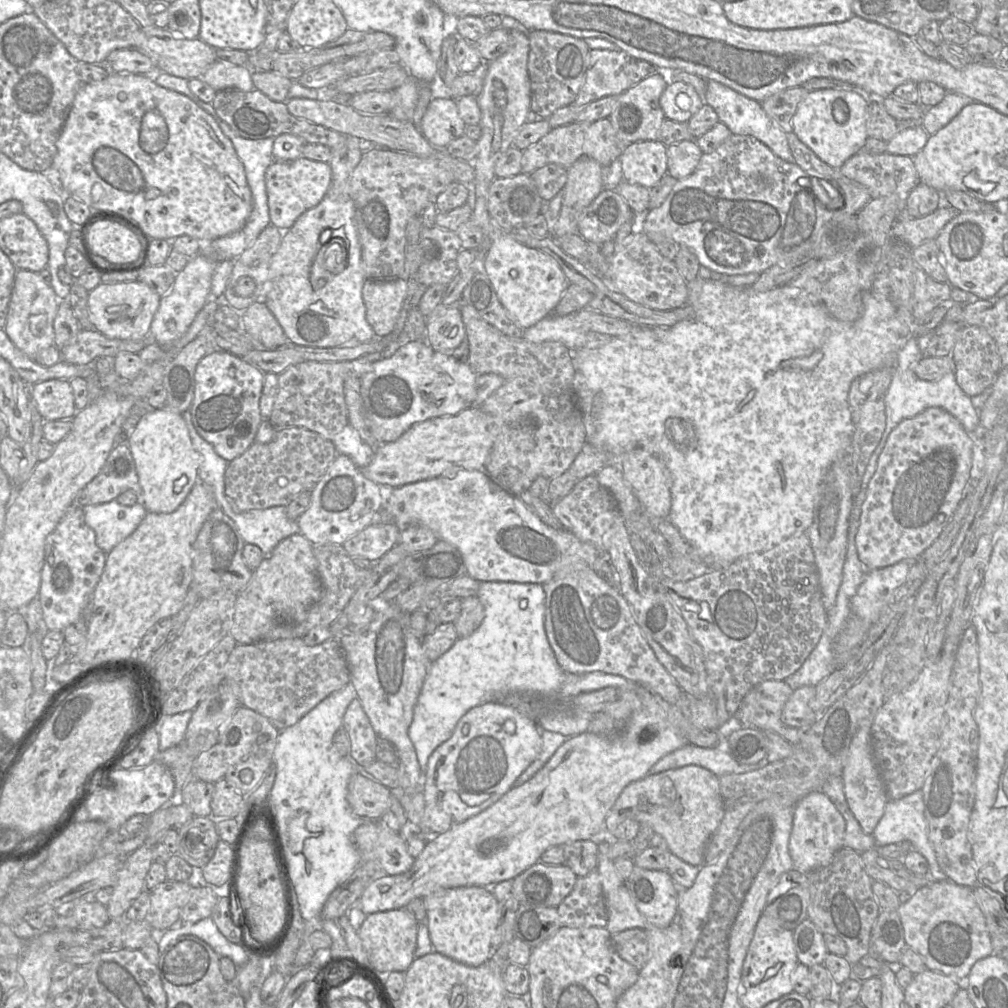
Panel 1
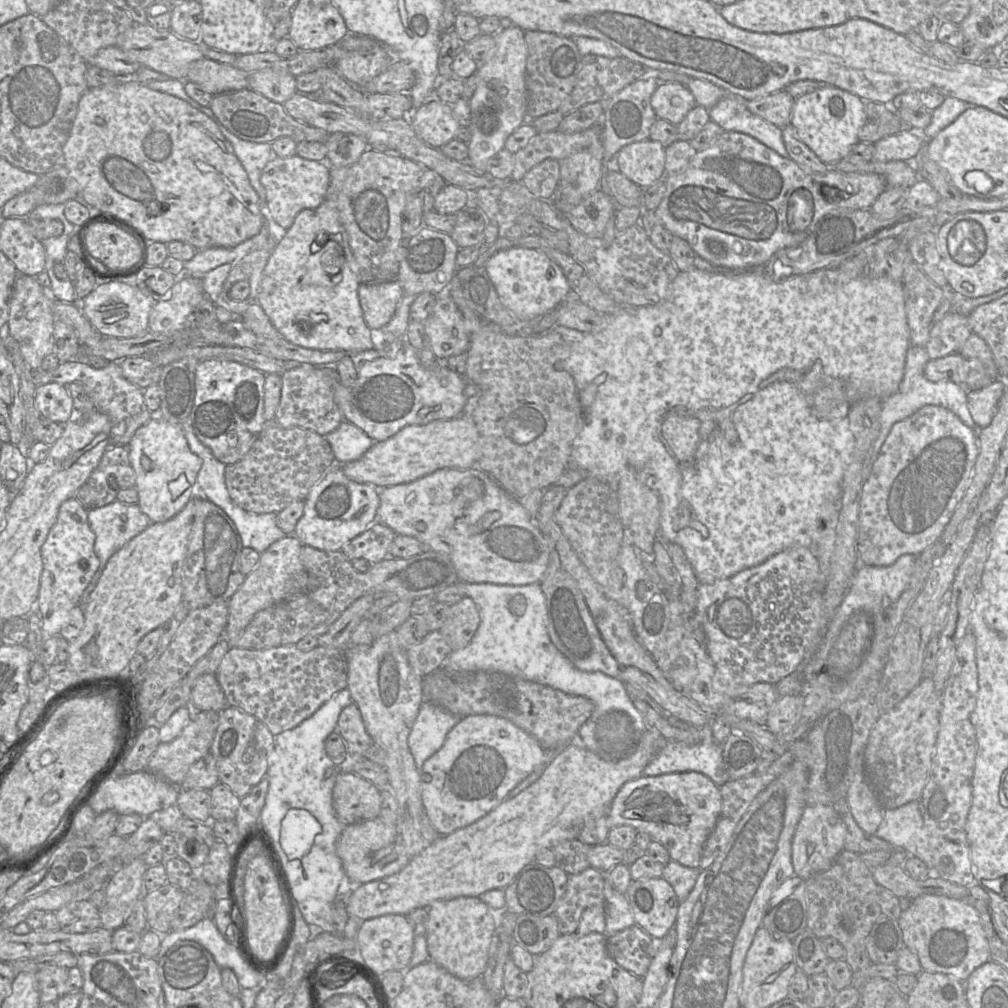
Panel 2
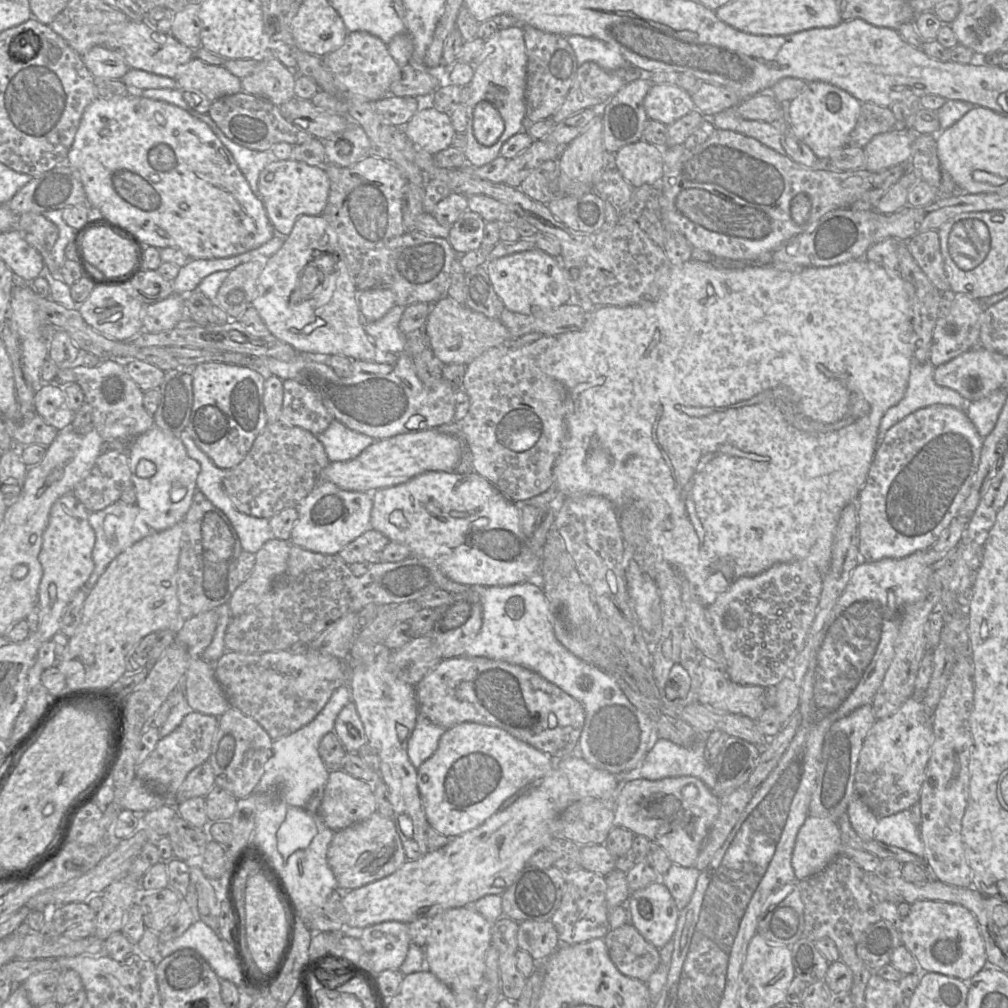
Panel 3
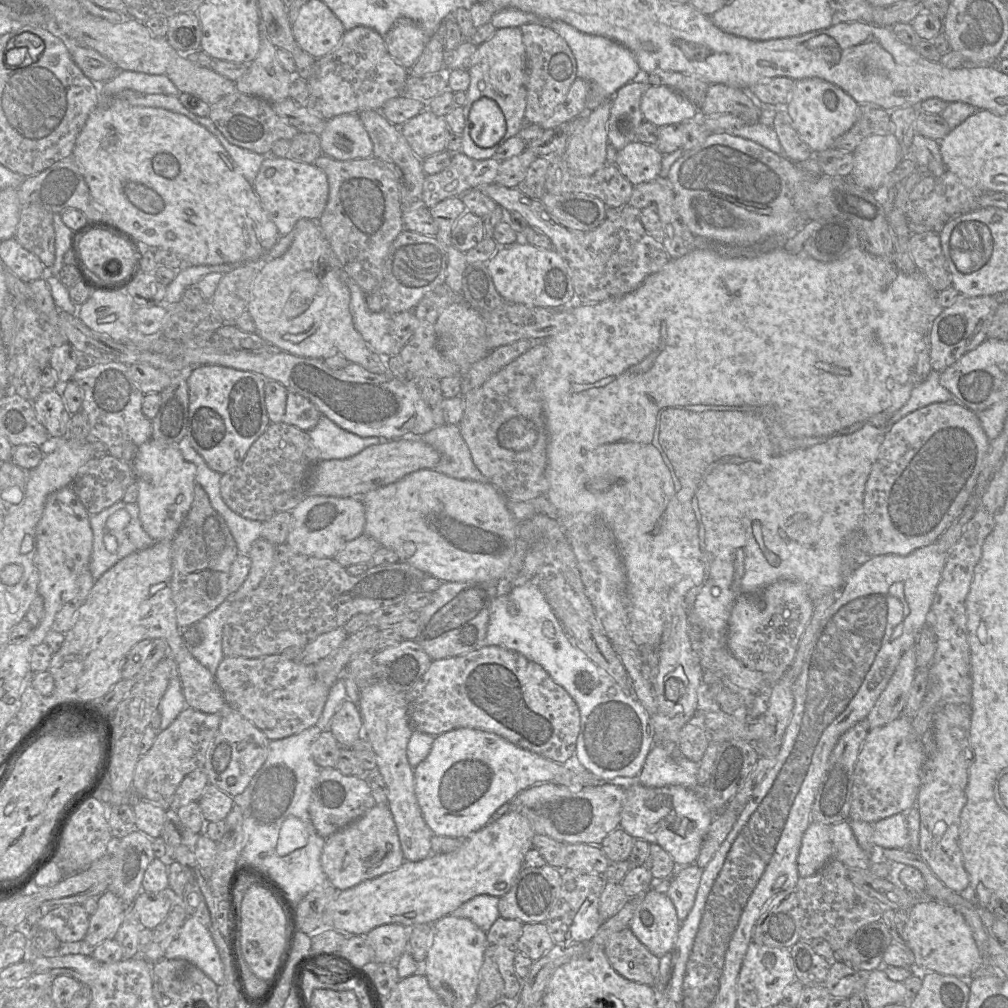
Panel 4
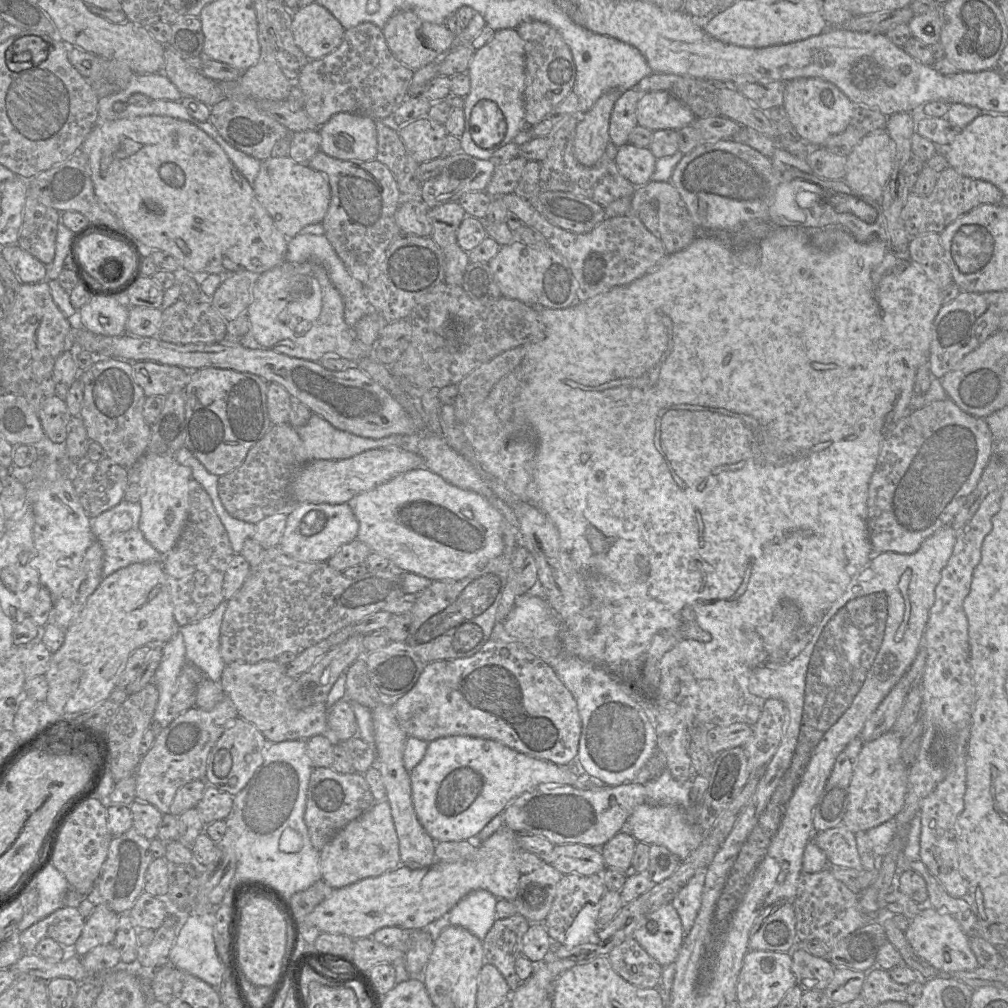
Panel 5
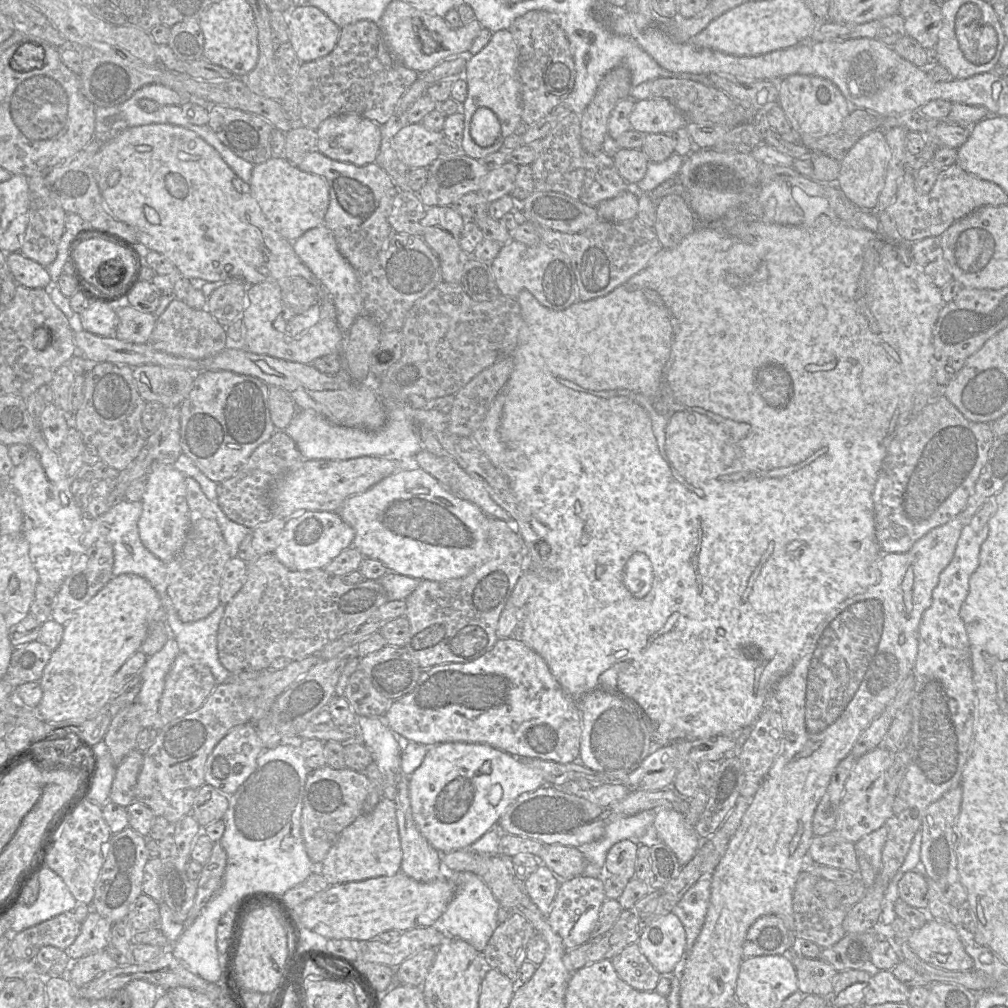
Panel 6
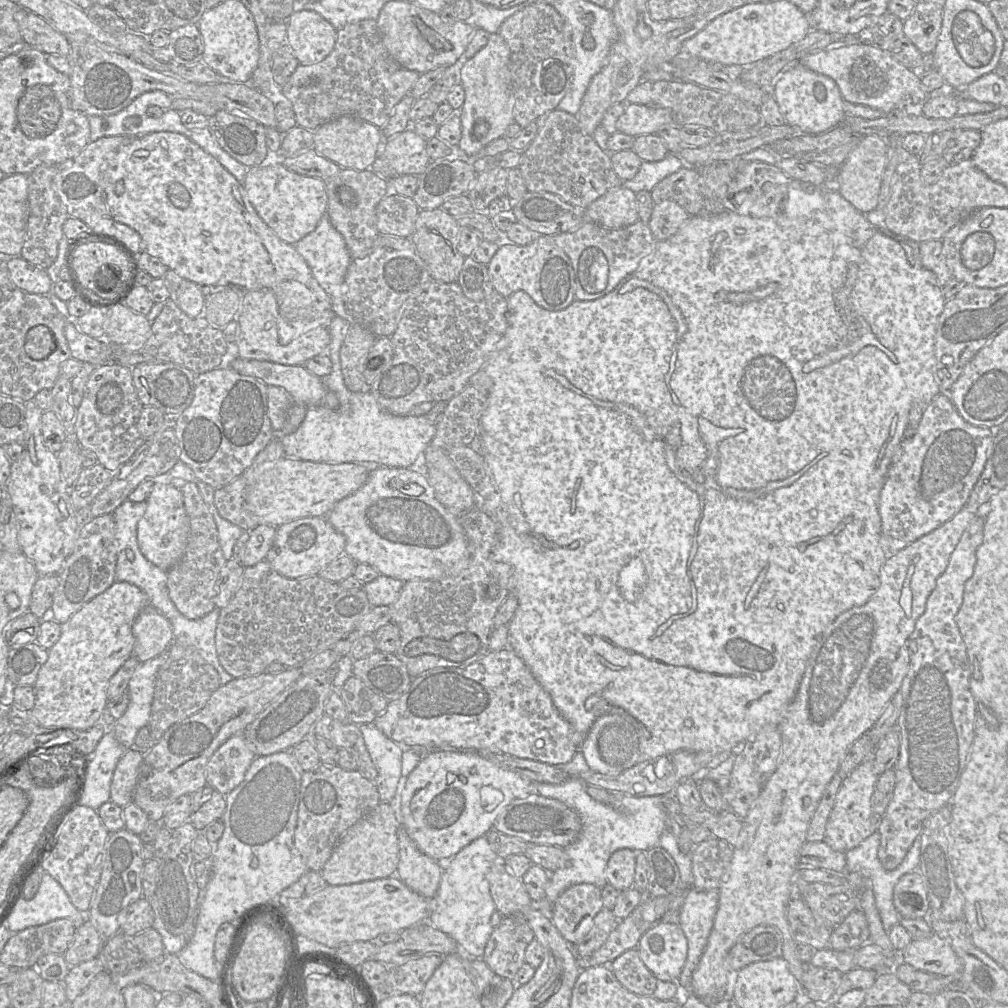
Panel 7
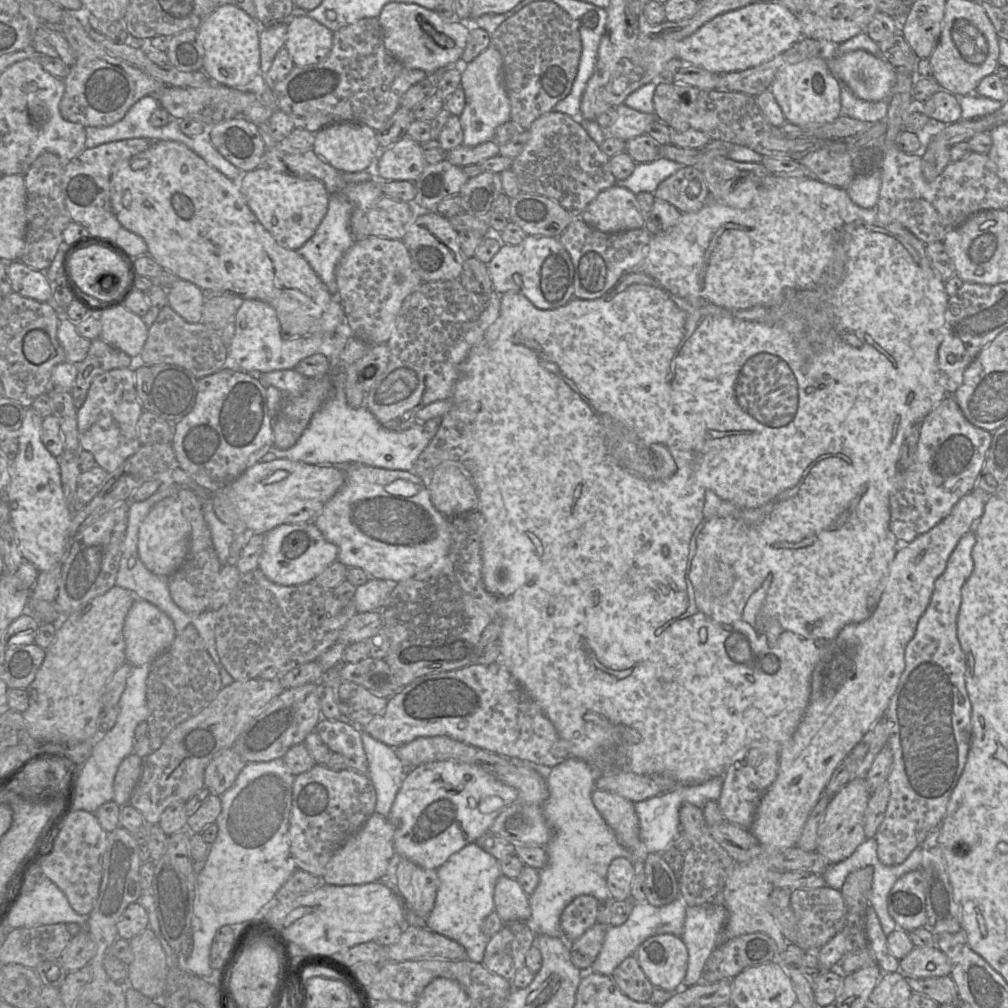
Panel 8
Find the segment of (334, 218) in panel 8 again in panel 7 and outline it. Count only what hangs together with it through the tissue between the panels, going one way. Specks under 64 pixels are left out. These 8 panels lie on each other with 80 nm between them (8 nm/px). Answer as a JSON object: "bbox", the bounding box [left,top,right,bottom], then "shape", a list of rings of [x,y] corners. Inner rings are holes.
{"bbox":[293,214,351,322],"shape":[[[325,214],[314,231],[293,245],[310,267],[313,276],[331,298],[332,311],[336,316],[351,322],[348,313],[348,286],[346,274],[351,263],[351,256],[343,236],[332,225],[328,214]]]}

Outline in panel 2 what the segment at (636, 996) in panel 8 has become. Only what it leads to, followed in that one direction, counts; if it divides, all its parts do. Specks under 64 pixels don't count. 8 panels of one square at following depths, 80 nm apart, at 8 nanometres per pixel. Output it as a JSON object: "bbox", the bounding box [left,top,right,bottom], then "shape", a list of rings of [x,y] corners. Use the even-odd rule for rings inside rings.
{"bbox":[608,925,656,978],"shape":[[[638,925],[608,936],[611,957],[625,970],[643,978],[656,952],[656,940]]]}

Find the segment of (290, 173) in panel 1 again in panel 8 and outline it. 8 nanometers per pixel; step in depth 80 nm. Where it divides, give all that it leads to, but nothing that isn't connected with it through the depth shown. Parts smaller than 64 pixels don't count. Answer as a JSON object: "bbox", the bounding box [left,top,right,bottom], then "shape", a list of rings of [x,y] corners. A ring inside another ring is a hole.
{"bbox":[238,166,330,251],"shape":[[[259,166],[243,172],[238,184],[259,222],[286,249],[297,251],[302,247],[315,234],[328,209],[330,194],[317,179],[303,179]]]}

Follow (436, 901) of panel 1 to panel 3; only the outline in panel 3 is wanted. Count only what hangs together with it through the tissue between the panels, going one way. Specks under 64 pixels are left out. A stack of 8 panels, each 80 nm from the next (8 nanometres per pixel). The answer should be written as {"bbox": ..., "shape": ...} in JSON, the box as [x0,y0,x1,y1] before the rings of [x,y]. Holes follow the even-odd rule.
{"bbox":[425,906,491,994],"shape":[[[471,906],[447,909],[431,918],[431,933],[425,945],[425,968],[457,993],[476,994],[484,980],[486,951],[491,945],[491,927]]]}

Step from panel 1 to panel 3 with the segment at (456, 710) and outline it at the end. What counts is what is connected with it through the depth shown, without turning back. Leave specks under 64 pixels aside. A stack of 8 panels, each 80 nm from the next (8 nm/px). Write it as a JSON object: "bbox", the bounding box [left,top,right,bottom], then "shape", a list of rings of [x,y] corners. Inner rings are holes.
{"bbox":[407,576,659,774],"shape":[[[445,576],[439,588],[450,594],[472,590],[478,594],[482,604],[482,626],[475,640],[465,651],[469,657],[485,657],[506,661],[530,669],[555,684],[568,695],[578,700],[585,710],[585,721],[579,737],[581,757],[591,766],[612,774],[635,774],[647,752],[659,737],[656,727],[648,715],[638,710],[626,697],[615,678],[602,669],[589,664],[567,650],[556,638],[551,621],[549,604],[542,586],[536,580],[508,586],[465,585],[449,580]],[[418,715],[407,745],[409,760],[415,768],[418,768],[433,755],[445,730],[444,727],[432,723],[424,716]]]}

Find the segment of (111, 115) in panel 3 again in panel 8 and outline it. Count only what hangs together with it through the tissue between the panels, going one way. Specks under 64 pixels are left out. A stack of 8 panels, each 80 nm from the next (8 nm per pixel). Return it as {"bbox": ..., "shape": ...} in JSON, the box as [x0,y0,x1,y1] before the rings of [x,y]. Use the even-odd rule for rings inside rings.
{"bbox":[110,140,346,339],"shape":[[[172,140],[152,141],[151,145],[145,151],[117,164],[113,169],[113,174],[110,179],[110,200],[112,211],[120,224],[144,239],[147,245],[147,254],[162,268],[169,270],[179,279],[192,282],[201,290],[231,292],[243,299],[257,299],[268,303],[276,311],[283,339],[294,339],[311,335],[333,336],[336,330],[338,328],[341,329],[341,326],[345,323],[346,316],[344,309],[337,296],[330,294],[309,263],[297,251],[286,249],[275,241],[249,208],[244,196],[239,190],[238,181],[229,179],[219,170],[210,166],[185,144]]]}

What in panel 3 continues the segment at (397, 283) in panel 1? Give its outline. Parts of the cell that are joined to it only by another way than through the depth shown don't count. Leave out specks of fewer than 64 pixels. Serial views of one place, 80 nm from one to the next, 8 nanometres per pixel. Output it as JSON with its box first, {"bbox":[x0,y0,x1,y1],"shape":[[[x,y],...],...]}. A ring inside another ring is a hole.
{"bbox":[358,288,395,322],"shape":[[[372,288],[358,291],[359,310],[364,322],[381,319],[395,304],[395,294],[390,288]]]}

